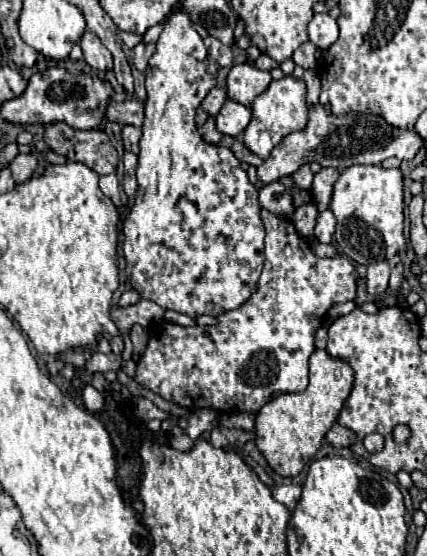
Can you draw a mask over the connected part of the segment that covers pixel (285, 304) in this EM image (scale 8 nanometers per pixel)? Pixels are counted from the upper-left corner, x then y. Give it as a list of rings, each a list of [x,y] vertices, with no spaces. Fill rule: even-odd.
[[[267,209],[261,211],[261,219],[263,219],[267,235],[265,235],[265,265],[263,265],[263,271],[261,271],[261,277],[259,277],[257,291],[241,307],[219,315],[217,317],[219,323],[215,327],[181,327],[181,325],[173,325],[173,323],[167,323],[167,321],[161,321],[161,323],[155,323],[153,327],[149,327],[149,345],[147,345],[147,351],[143,353],[143,357],[139,359],[137,371],[135,371],[135,377],[133,377],[139,385],[143,385],[143,387],[151,389],[153,393],[157,393],[157,395],[161,395],[161,397],[165,397],[169,401],[175,401],[177,405],[187,407],[191,411],[197,411],[199,407],[211,407],[215,411],[233,411],[235,409],[235,411],[249,411],[249,413],[257,413],[267,401],[271,401],[279,393],[301,393],[301,391],[307,389],[307,385],[309,385],[309,355],[315,351],[315,331],[321,327],[327,311],[335,303],[355,299],[357,273],[355,273],[353,263],[343,255],[331,257],[331,259],[321,259],[321,257],[313,255],[307,241],[295,231],[291,221],[277,217],[277,215],[269,213]]]

